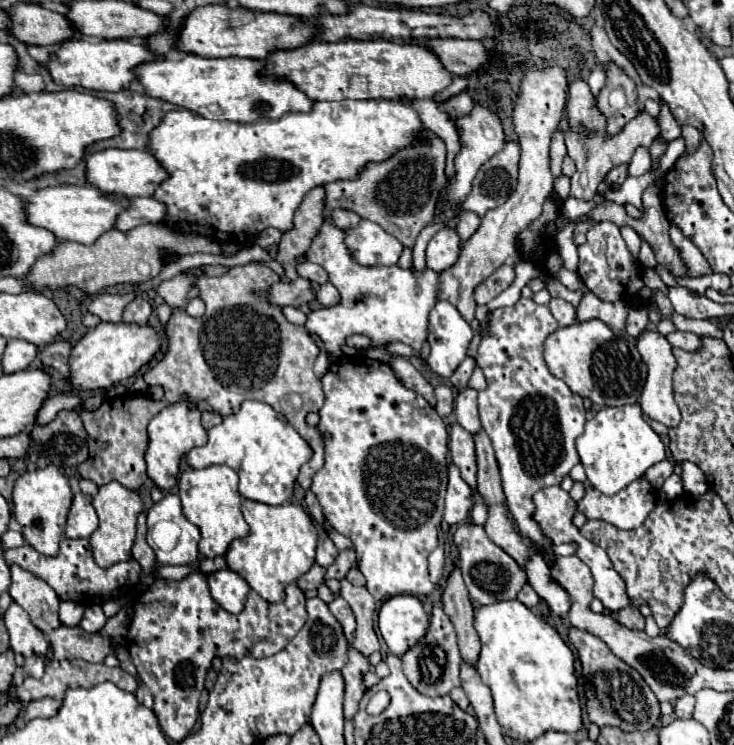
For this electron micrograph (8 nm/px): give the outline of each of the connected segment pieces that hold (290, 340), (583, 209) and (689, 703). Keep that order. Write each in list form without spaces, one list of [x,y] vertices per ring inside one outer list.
[[[249,262],[243,266],[229,268],[223,276],[207,276],[201,268],[195,272],[193,286],[199,290],[199,298],[205,302],[205,314],[203,318],[191,318],[185,308],[175,308],[167,326],[167,352],[165,356],[143,374],[143,380],[147,386],[161,386],[165,390],[167,402],[179,402],[183,398],[189,398],[199,410],[207,410],[207,404],[213,408],[213,412],[221,416],[235,414],[243,400],[257,400],[263,404],[269,404],[275,412],[283,414],[287,422],[299,432],[299,436],[311,446],[313,456],[307,464],[301,466],[301,472],[297,476],[297,482],[303,490],[309,490],[313,474],[323,466],[323,438],[315,430],[315,426],[309,426],[305,422],[305,416],[309,412],[315,412],[323,406],[325,394],[321,388],[321,380],[313,374],[313,362],[317,354],[321,352],[311,338],[311,334],[303,326],[289,324],[283,316],[281,306],[273,306],[269,302],[267,290],[271,284],[279,282],[281,278],[265,264],[261,262]]]
[[[597,194],[591,202],[583,202],[583,200],[577,200],[577,198],[567,198],[567,200],[563,202],[563,210],[565,210],[565,216],[567,216],[567,218],[575,220],[575,218],[587,214],[587,212],[589,212],[595,204],[599,204],[599,202],[601,202],[601,196],[599,196],[599,194]]]
[[[685,694],[681,696],[677,702],[675,702],[675,716],[677,718],[691,718],[693,716],[693,704],[695,704],[695,698],[691,694]]]

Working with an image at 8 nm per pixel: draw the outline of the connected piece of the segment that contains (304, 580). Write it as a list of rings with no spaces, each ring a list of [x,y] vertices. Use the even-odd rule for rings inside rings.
[[[313,564],[313,568],[311,568],[307,574],[303,574],[303,576],[297,580],[297,584],[299,584],[299,588],[305,590],[305,592],[317,590],[317,588],[323,584],[323,574],[325,574],[325,568],[319,566],[319,564]]]

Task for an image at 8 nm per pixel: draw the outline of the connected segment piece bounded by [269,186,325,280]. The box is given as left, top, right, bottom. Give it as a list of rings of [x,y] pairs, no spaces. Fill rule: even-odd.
[[[317,186],[313,188],[301,202],[299,210],[295,212],[295,228],[285,232],[281,242],[275,244],[269,254],[285,266],[285,276],[289,280],[295,280],[299,274],[295,270],[295,258],[305,254],[325,222],[325,188]]]

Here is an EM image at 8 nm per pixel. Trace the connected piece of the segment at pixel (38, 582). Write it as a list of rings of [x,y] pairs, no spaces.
[[[11,566],[11,582],[11,598],[29,614],[31,622],[41,632],[47,634],[61,626],[59,596],[47,582],[19,566]]]

